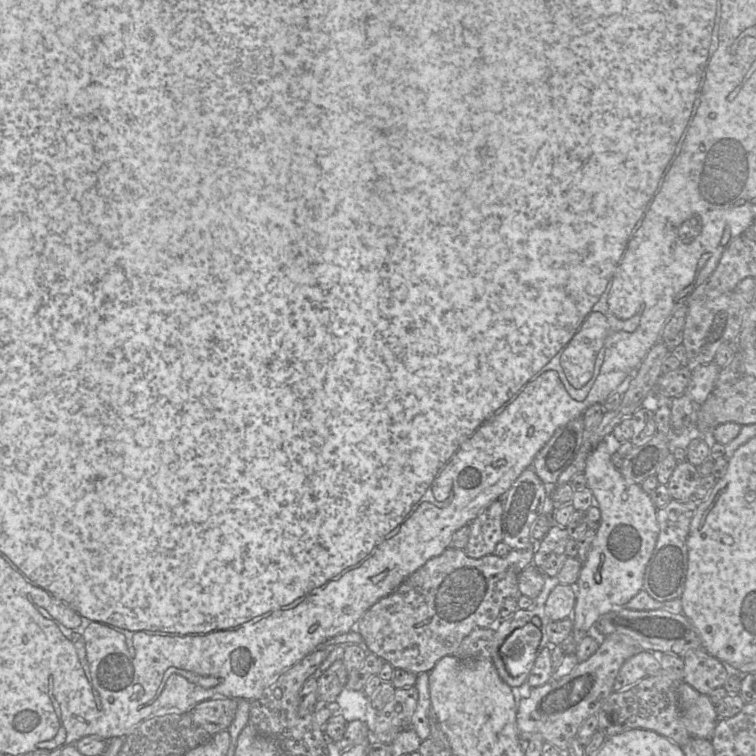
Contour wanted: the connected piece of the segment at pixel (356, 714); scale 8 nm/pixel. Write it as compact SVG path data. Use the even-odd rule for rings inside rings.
M344 686L336 702L340 706L340 715L348 723L355 720L364 721L369 729L369 742L379 742L374 736L377 710L372 706L370 699L364 694L363 690L352 690Z

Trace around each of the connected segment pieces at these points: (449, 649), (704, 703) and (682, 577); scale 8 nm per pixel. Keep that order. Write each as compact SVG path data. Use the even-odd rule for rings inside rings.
M447 548L440 555L429 559L423 566L417 569L407 579L405 579L394 591L379 599L363 615L355 629L361 634L364 645L367 650L381 657L390 663L395 669L402 669L407 672L419 675L420 673L429 673L436 663L447 655L453 655L461 644L462 640L476 628L495 627L500 619L500 609L506 598L518 598L522 595L518 587L518 577L520 573L530 564L532 564L535 550L532 548L522 550L510 550L506 556L496 556L495 554L486 555L479 559L474 559L466 555L464 550L456 548Z
M680 682L678 693L684 724L691 738L711 740L719 717L709 695L699 693L686 682Z
M671 499L665 507L657 510L659 535L652 557L646 567L643 583L643 589L657 601L680 598L683 593L687 574L687 539L698 504L699 502L694 499L687 502Z

